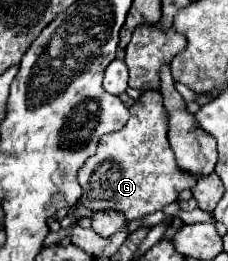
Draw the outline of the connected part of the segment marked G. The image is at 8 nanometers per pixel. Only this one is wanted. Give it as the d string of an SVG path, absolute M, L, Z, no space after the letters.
M144 91L142 97L130 107L130 121L122 131L102 137L96 157L90 157L78 173L78 181L84 189L84 207L114 209L126 215L126 221L142 219L154 211L174 203L184 189L192 189L196 179L182 173L176 165L174 151L168 143L168 119L162 107L162 95L158 91Z

